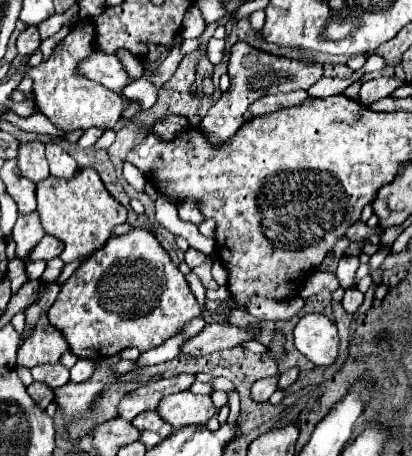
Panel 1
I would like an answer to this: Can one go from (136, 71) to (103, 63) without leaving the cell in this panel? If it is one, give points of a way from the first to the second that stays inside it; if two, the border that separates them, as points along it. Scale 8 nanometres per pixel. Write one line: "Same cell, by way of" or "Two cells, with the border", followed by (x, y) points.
Two cells, with the border (117, 55), (118, 60), (120, 60), (122, 66), (124, 66), (126, 72), (129, 74), (130, 82)

